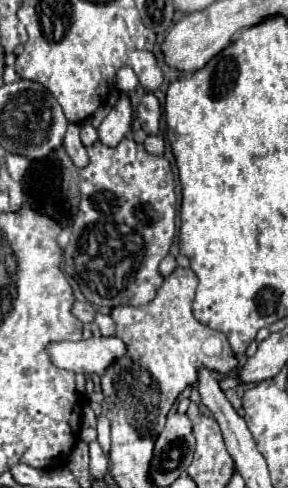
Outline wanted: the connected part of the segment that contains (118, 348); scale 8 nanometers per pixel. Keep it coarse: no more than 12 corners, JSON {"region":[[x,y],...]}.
{"region":[[120,338],[50,342],[56,368],[102,374],[126,346]]}

